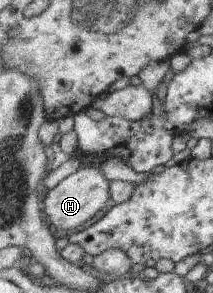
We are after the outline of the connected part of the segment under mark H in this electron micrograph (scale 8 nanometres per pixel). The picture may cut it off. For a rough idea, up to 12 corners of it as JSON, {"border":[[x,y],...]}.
{"border":[[100,162],[49,192],[58,230],[78,230],[113,200]]}

